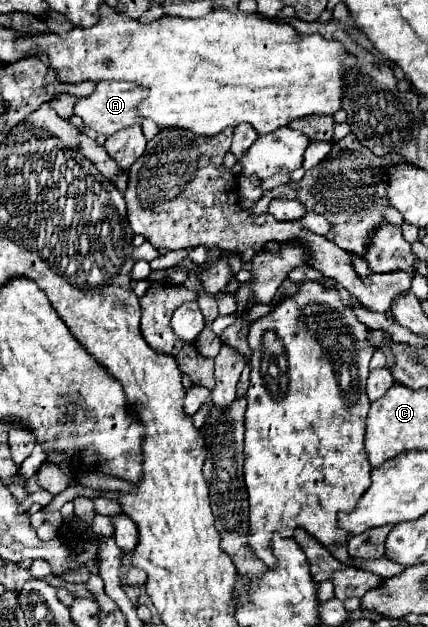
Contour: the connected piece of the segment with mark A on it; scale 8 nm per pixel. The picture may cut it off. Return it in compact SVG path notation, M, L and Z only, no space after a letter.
M99 82L95 92L87 98L79 98L75 114L83 120L83 124L99 134L111 136L123 128L143 124L143 118L137 110L137 106L147 98L147 88L133 84L133 82Z

